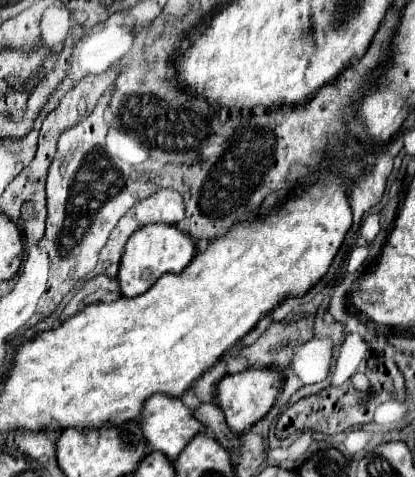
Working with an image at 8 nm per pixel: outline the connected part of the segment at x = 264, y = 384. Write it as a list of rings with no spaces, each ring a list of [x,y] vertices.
[[[249,368],[235,376],[225,376],[217,384],[217,390],[215,390],[217,400],[215,402],[223,410],[231,432],[243,434],[247,428],[251,428],[255,422],[259,422],[273,406],[279,384],[281,384],[281,376],[277,372],[273,372],[271,368]]]

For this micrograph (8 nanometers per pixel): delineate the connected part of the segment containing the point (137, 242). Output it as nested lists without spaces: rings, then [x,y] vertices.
[[[149,224],[145,228],[137,230],[129,238],[129,242],[125,246],[125,252],[121,256],[121,264],[119,264],[117,280],[119,280],[121,296],[133,298],[137,294],[147,292],[149,286],[153,286],[159,276],[163,276],[167,272],[171,272],[171,274],[183,272],[183,268],[191,262],[193,256],[195,256],[195,242],[191,240],[191,236],[177,230],[175,226]]]

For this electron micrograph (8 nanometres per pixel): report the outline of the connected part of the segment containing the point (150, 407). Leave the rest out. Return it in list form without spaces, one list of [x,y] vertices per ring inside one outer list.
[[[163,394],[151,396],[145,402],[145,408],[141,412],[141,432],[145,436],[145,444],[149,444],[149,450],[155,452],[163,452],[165,458],[175,460],[179,456],[179,452],[187,446],[187,442],[203,430],[199,420],[193,420],[193,412],[179,400],[179,398],[169,398]]]

